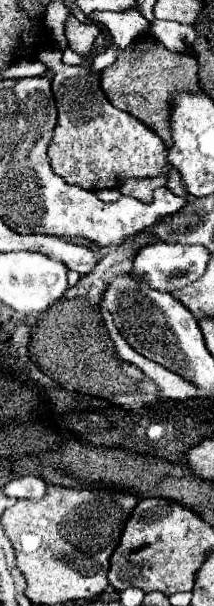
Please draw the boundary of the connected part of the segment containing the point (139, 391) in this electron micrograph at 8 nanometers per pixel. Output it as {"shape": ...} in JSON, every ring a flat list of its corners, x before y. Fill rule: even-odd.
{"shape":[[142,232,134,240,118,248,110,248,90,274,84,274,76,286,68,288,66,294,44,312,44,322,40,316,40,322,32,328,29,350,34,350,34,362,38,362,38,368,66,390,100,396,126,410,138,410,138,406,154,402,154,386,142,378,142,370,138,370,138,366,126,366,126,362,118,362,118,358,114,358,114,346,110,346,110,338,106,338,106,326,102,326,100,314,100,296,108,282,118,274,130,272,138,250,154,242,154,234],[42,350,48,352,42,354]]}

